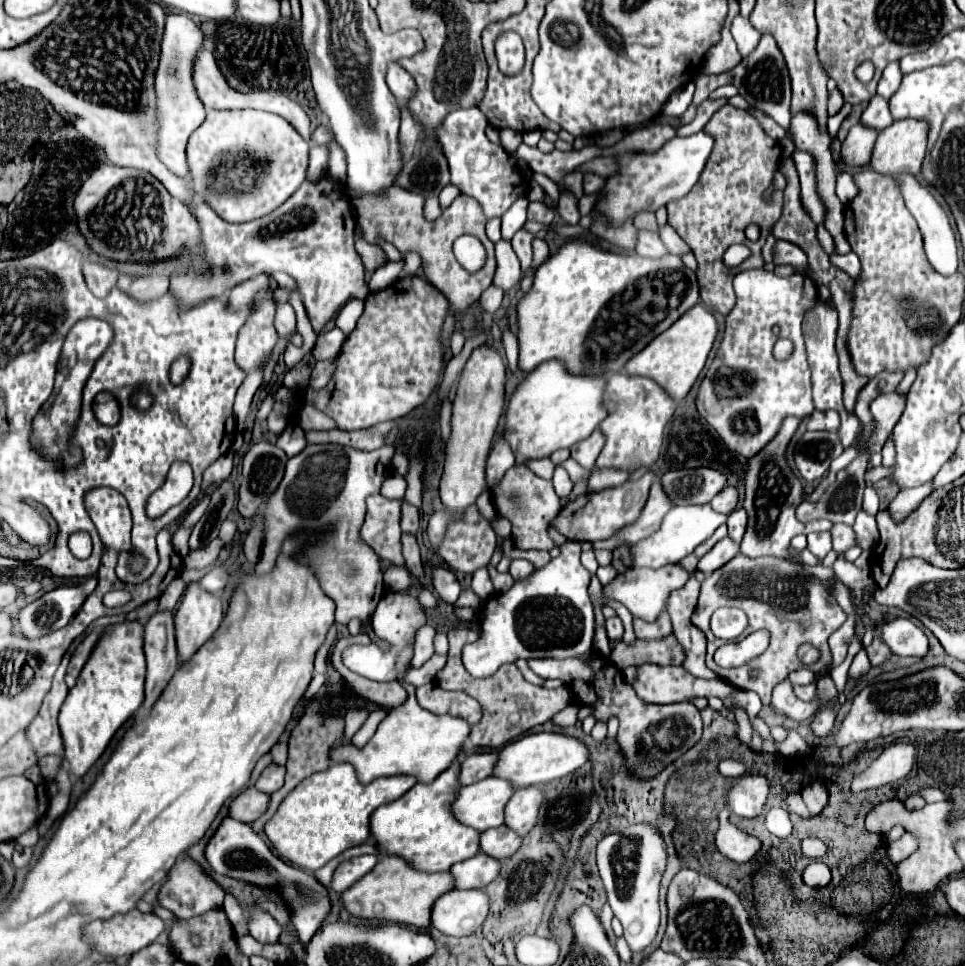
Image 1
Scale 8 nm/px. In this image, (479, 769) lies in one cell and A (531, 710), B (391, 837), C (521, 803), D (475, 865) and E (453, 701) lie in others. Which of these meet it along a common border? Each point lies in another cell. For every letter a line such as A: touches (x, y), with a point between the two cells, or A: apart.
A: touches (485, 749)
B: touches (459, 774)
C: apart
D: apart
E: apart

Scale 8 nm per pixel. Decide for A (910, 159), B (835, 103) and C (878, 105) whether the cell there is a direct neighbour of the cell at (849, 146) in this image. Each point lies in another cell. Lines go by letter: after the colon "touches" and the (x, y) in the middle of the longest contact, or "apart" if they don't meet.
A: touches (874, 146)
B: apart
C: touches (870, 126)

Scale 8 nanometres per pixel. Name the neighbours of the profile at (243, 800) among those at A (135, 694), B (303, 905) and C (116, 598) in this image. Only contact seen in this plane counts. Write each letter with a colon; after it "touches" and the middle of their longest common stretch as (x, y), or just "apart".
A: apart
B: touches (239, 821)
C: apart

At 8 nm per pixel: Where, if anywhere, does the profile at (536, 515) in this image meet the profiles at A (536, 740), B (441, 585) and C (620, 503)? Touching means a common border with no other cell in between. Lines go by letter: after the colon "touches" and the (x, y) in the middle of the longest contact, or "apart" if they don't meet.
A: apart
B: apart
C: touches (555, 515)

